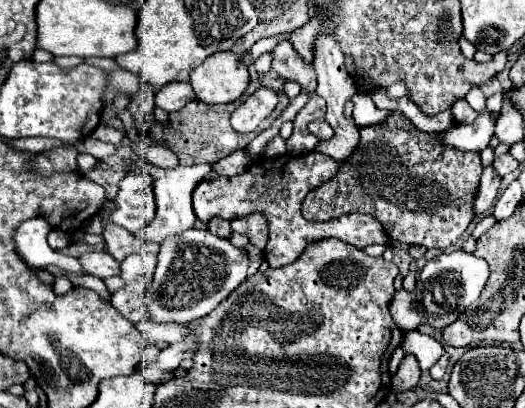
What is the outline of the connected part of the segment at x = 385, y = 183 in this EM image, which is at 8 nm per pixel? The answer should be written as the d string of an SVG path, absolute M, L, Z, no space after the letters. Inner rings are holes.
M392 111L386 121L362 129L362 139L352 159L340 163L336 179L330 179L328 183L320 185L318 189L306 195L302 203L302 215L308 221L328 221L352 211L368 213L380 219L386 233L394 241L408 245L416 243L428 249L446 249L462 237L462 233L476 215L474 199L478 193L480 175L482 175L480 153L448 147L442 143L440 133L424 133L400 111Z

